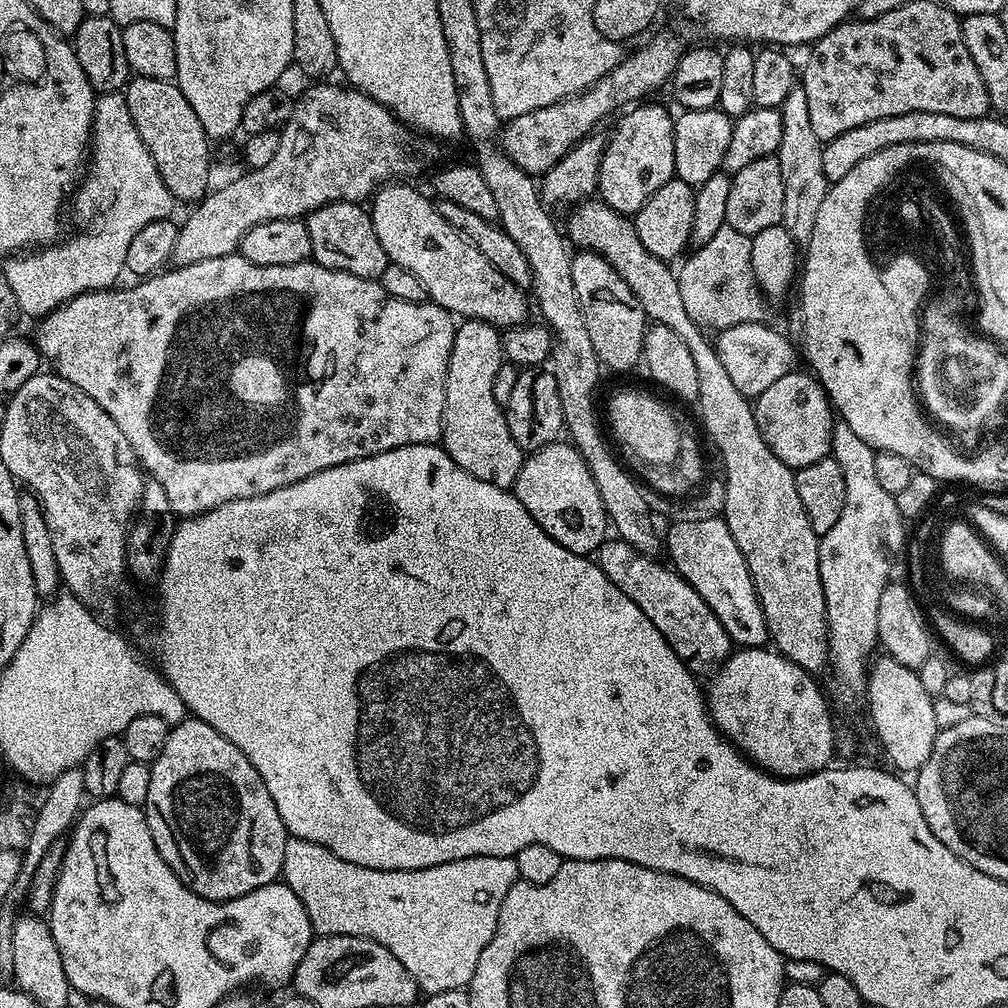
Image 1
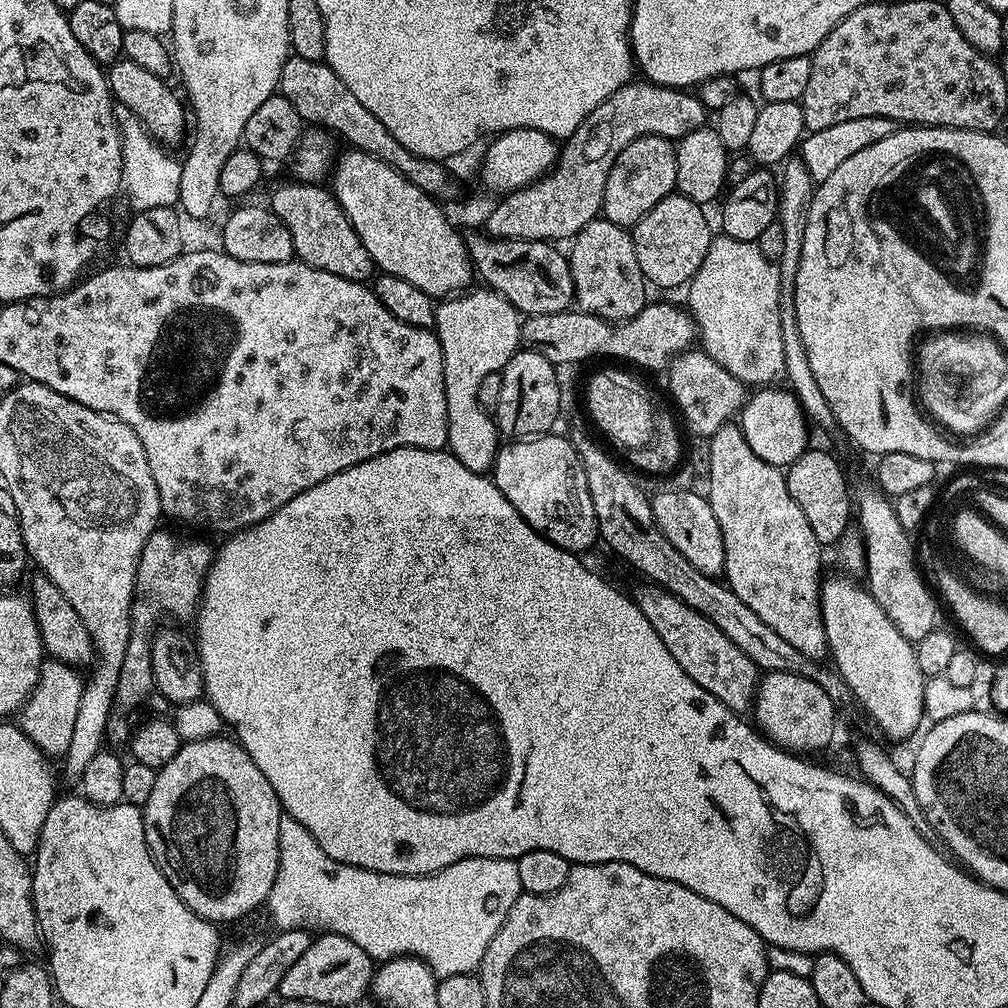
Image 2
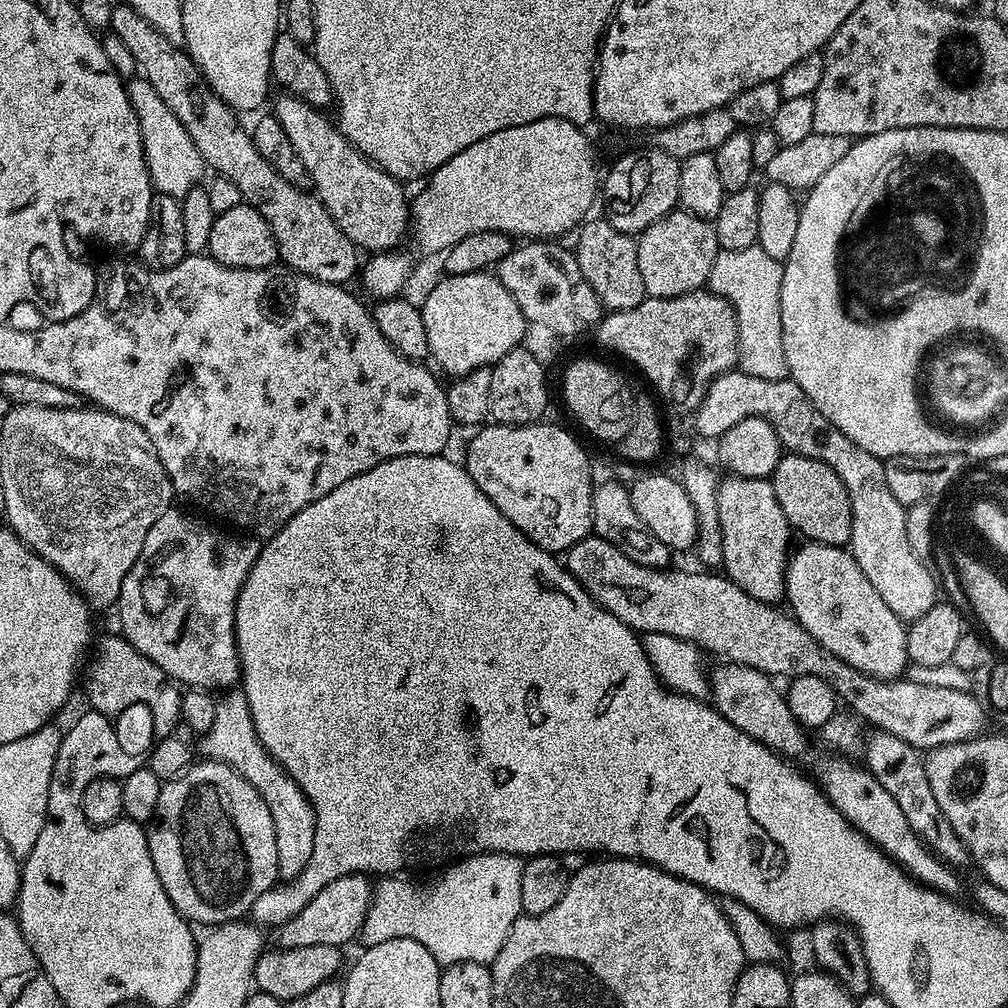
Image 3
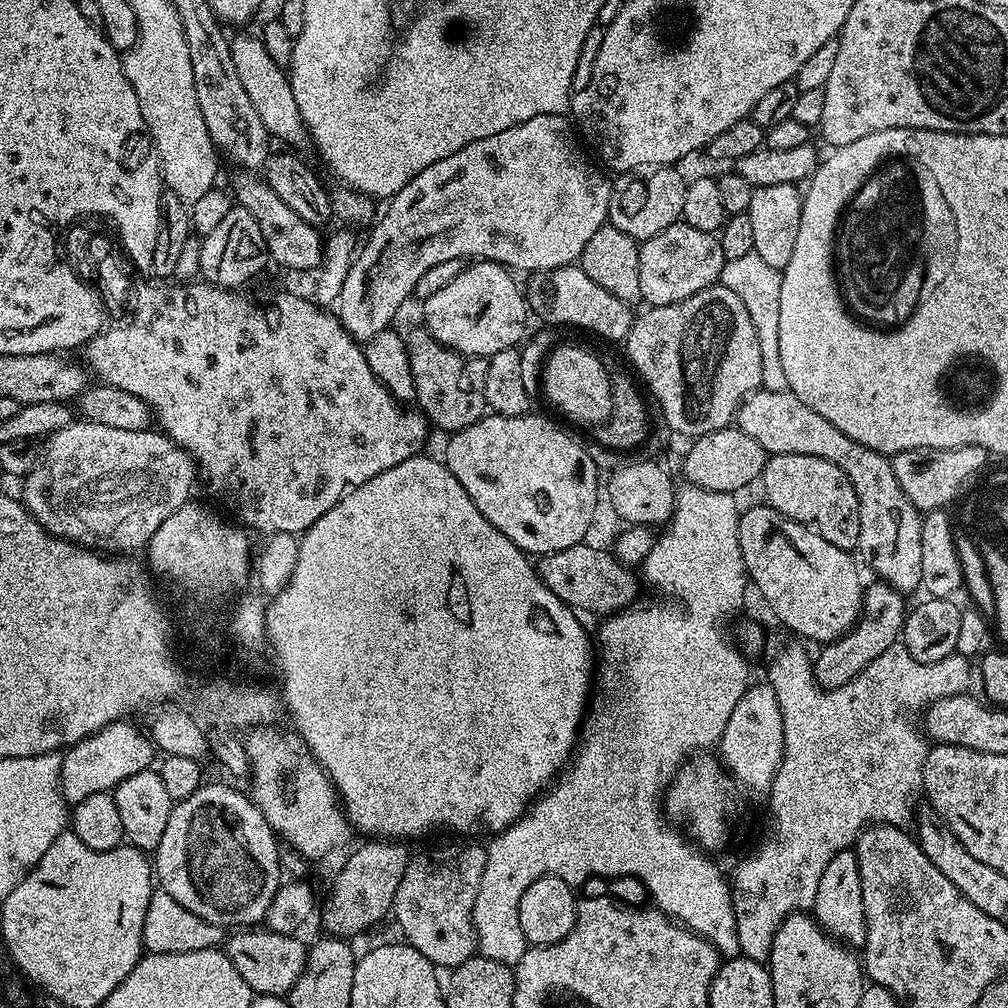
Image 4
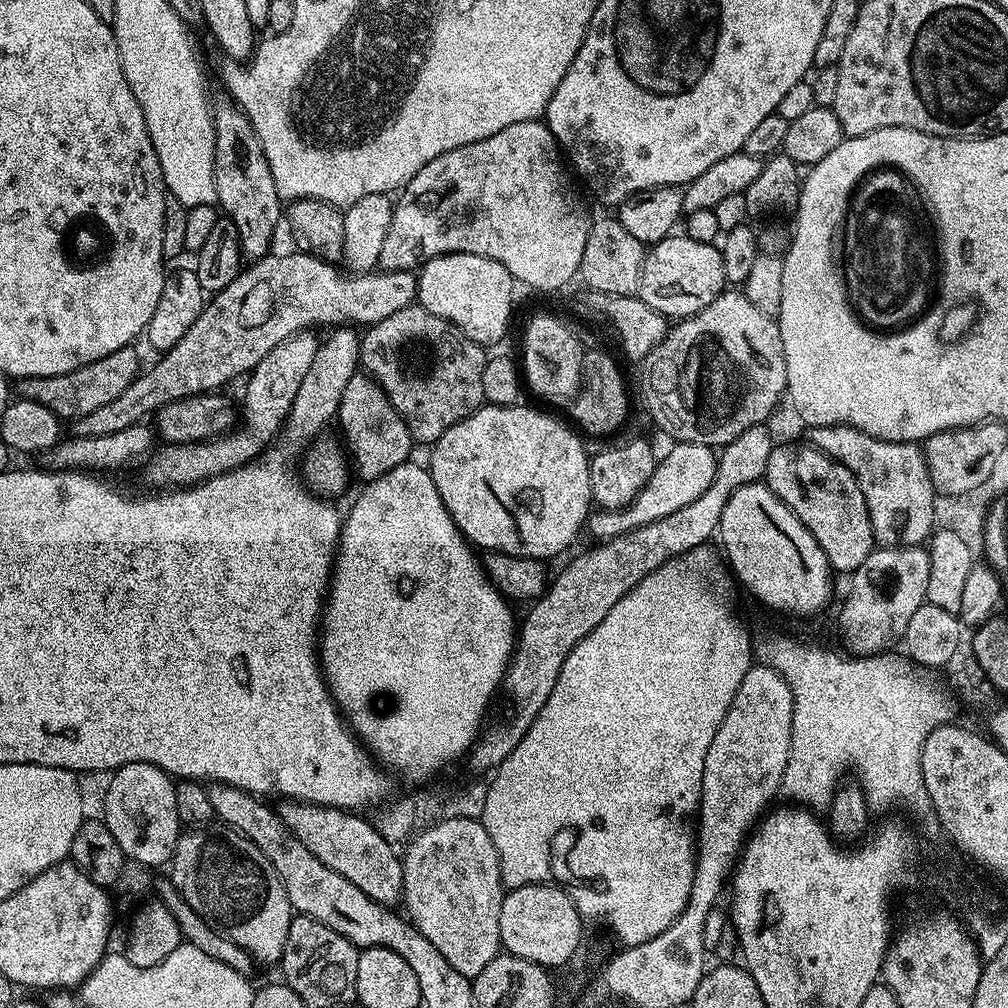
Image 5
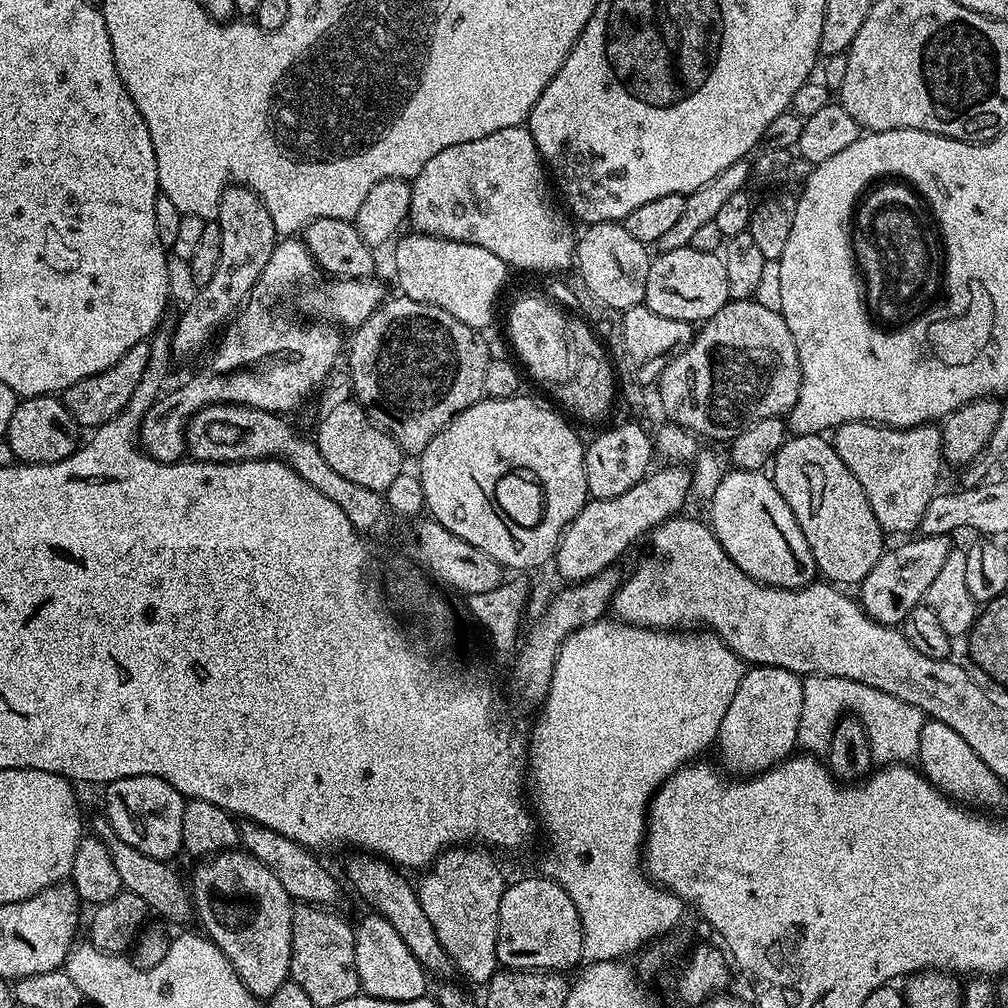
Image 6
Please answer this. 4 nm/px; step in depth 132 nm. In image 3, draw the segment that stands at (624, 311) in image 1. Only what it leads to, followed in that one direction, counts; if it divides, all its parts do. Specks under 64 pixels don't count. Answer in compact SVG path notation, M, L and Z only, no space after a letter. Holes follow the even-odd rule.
M607 218L599 219L589 219L579 229L580 241L574 245L576 261L605 309L613 312L630 310L646 299L642 273L638 271L636 240L629 233L618 231Z

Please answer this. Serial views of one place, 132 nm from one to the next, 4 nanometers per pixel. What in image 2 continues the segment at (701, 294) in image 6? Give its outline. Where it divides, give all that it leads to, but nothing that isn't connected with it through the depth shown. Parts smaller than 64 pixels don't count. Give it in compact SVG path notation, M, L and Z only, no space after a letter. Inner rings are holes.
M673 194L662 198L658 206L651 208L637 224L631 225L634 254L649 285L683 289L698 266L702 266L702 258L706 258L706 250L710 250L714 235L704 212L705 209L690 198Z

